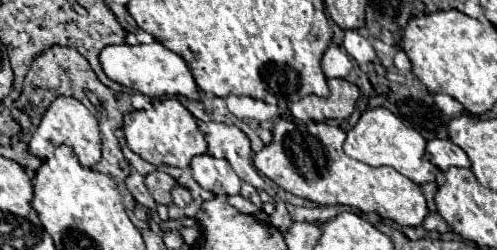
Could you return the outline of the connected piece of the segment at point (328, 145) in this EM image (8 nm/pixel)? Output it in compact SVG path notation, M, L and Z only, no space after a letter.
M280 120L272 134L272 144L264 146L264 150L254 156L254 166L286 192L316 204L344 204L358 208L364 214L374 212L400 226L422 226L428 216L420 186L390 166L374 168L348 158L342 150L346 134L340 128L324 122L310 128L302 122Z

